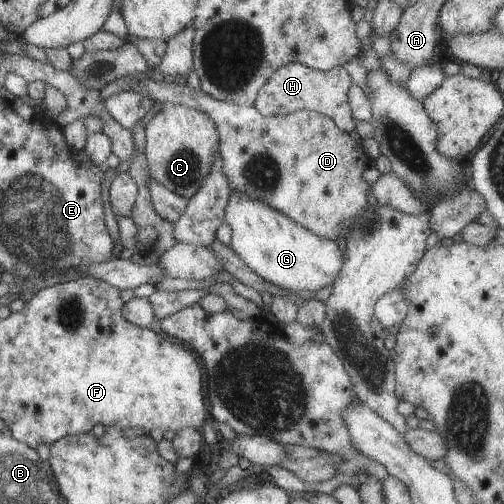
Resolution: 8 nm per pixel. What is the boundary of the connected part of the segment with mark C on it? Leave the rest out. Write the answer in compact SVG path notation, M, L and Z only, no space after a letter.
M167 102L146 124L145 140L149 174L170 192L191 199L202 188L212 170L214 152L219 150L219 132L212 118L195 108Z

